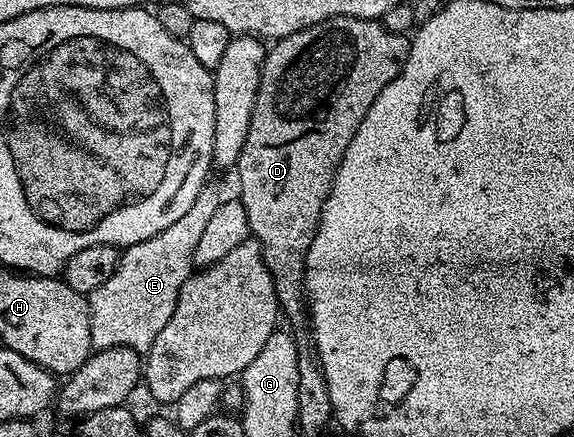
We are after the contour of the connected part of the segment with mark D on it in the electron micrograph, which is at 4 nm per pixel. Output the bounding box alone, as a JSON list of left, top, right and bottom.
[234,16,411,331]

